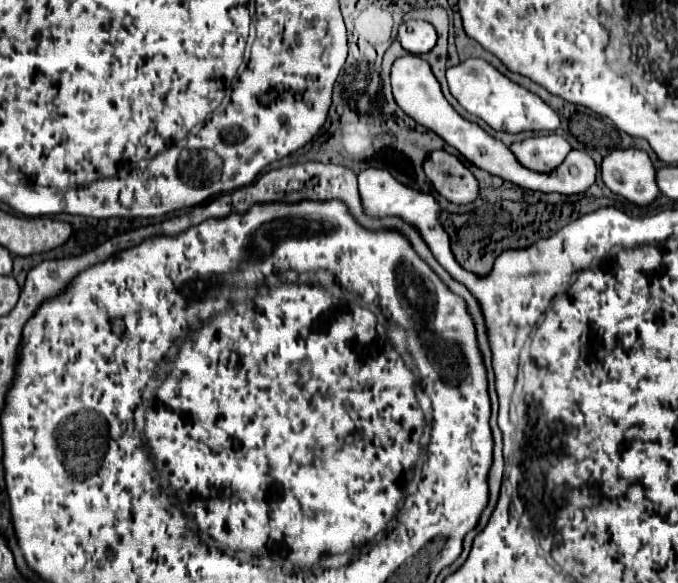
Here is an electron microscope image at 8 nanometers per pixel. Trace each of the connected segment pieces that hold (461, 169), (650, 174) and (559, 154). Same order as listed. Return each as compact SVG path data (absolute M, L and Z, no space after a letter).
M434 150L424 162L424 172L434 190L448 202L464 206L478 198L478 180L474 174L452 154Z
M644 150L610 152L602 160L602 180L614 194L636 206L648 206L660 196L656 168Z
M542 134L542 136L532 136L526 138L524 142L512 144L510 150L518 158L518 162L534 172L552 172L556 170L572 146L558 134Z

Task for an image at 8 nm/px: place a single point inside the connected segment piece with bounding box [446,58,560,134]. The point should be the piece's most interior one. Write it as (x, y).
(480, 89)

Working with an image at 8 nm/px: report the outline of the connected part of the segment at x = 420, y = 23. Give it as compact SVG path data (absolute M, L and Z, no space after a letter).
M408 20L400 24L398 42L410 54L426 54L436 44L436 30L426 20Z

